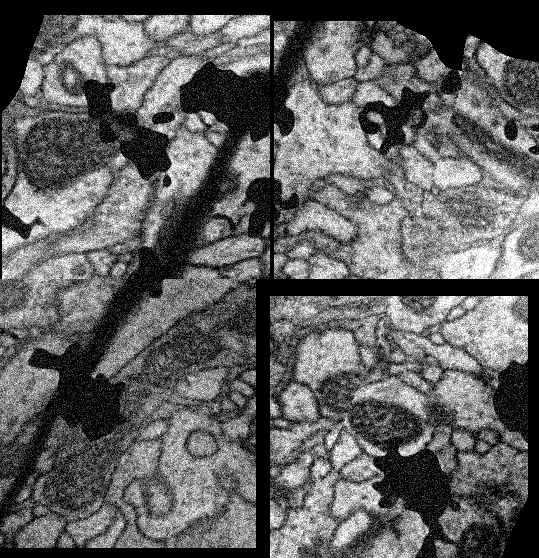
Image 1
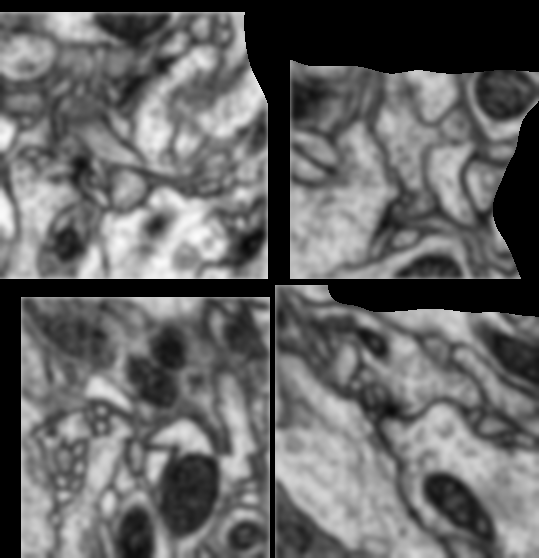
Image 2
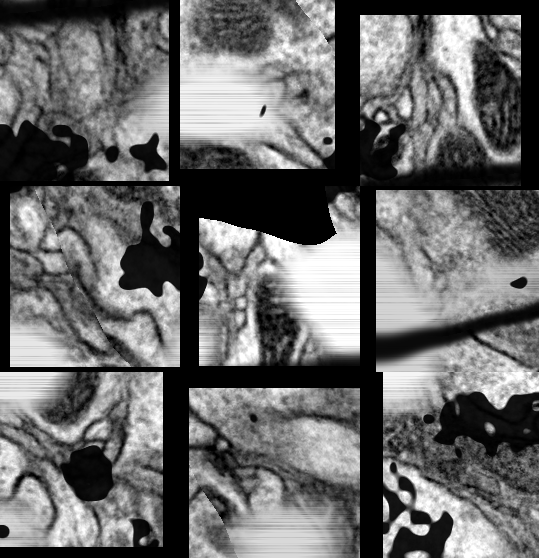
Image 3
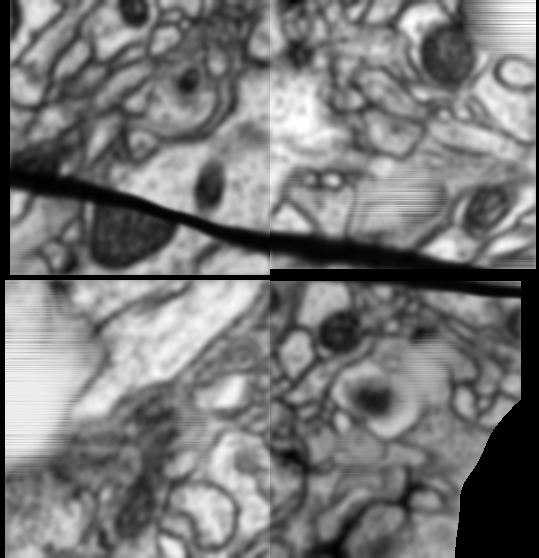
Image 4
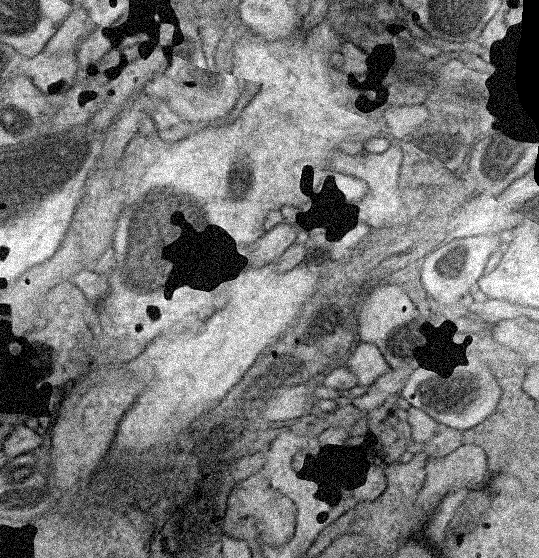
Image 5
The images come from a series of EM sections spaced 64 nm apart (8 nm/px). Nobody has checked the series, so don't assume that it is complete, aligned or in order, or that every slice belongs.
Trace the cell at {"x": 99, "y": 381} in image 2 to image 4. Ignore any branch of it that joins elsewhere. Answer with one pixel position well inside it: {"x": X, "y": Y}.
{"x": 226, "y": 393}

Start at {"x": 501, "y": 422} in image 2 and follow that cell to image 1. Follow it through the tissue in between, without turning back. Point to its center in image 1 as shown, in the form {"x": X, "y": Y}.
{"x": 101, "y": 261}

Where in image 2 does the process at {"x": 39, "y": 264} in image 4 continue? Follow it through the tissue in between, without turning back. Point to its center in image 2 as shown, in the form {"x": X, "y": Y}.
{"x": 413, "y": 381}

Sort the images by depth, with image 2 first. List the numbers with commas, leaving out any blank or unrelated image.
2, 3, 1, 5, 4

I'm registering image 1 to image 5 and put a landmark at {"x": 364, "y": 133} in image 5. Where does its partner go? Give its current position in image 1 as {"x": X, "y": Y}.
{"x": 367, "y": 179}

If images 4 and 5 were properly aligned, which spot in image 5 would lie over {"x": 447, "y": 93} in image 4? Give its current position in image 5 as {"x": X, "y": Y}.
{"x": 455, "y": 45}

